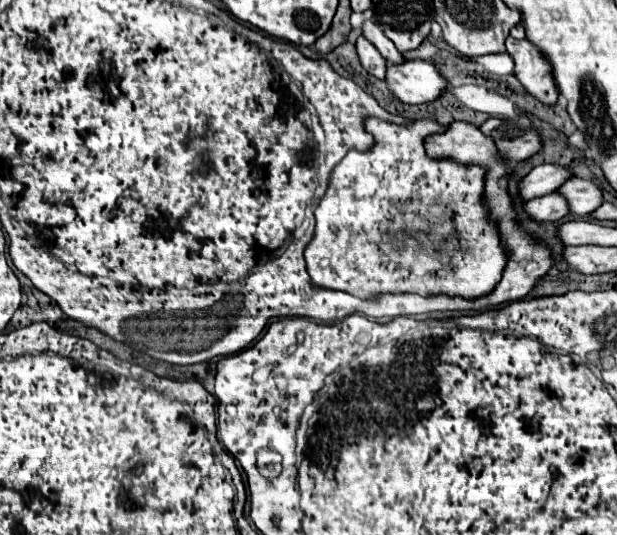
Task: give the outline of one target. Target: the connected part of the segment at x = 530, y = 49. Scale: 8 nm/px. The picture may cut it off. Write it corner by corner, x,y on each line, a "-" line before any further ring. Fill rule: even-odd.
506,40
508,54
516,62
514,74
520,80
520,84
542,104
554,106
558,102
558,90
550,72
550,64
542,54
528,42
528,40

